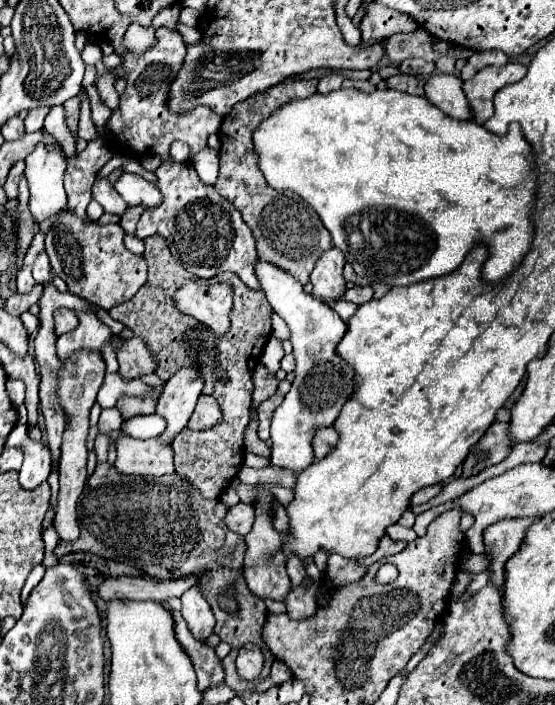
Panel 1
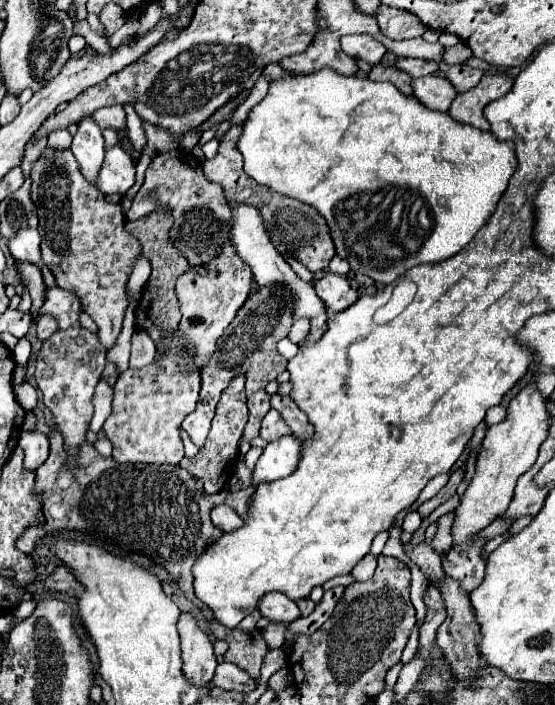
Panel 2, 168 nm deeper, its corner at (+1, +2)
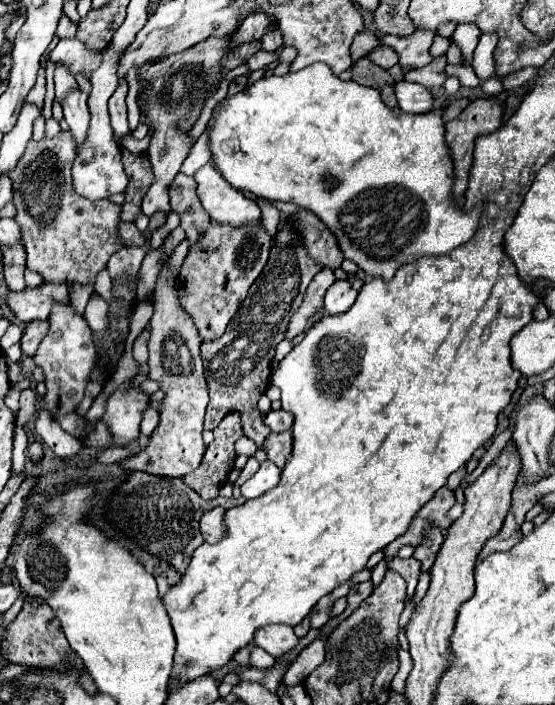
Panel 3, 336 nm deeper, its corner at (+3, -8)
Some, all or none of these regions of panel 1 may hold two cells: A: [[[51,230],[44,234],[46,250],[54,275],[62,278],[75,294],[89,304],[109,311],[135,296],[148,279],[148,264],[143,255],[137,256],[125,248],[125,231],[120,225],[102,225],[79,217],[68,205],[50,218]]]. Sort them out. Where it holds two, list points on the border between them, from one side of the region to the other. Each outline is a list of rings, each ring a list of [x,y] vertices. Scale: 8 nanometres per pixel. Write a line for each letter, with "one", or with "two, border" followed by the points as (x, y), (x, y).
A: one

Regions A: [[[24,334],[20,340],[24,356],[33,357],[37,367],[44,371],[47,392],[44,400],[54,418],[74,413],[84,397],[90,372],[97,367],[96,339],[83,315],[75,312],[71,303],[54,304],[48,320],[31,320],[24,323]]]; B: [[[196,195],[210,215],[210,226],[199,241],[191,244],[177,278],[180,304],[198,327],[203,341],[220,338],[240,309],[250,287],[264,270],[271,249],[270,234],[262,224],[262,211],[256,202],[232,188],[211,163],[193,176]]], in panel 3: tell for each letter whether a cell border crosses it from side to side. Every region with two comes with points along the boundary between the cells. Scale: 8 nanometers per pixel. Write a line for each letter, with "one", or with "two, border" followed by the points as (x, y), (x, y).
A: two, border (47, 320), (47, 332), (38, 345), (33, 357)
B: two, border (211, 221), (224, 222), (231, 226), (253, 225), (260, 221)

